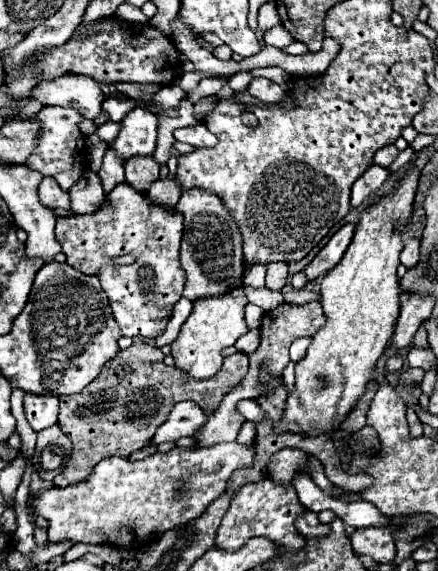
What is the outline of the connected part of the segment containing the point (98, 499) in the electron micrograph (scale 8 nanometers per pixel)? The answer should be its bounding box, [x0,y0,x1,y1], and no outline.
[28,444,254,548]

